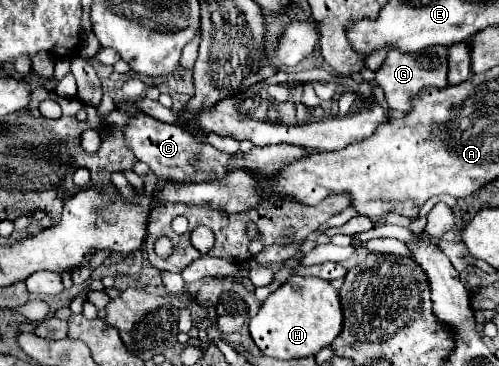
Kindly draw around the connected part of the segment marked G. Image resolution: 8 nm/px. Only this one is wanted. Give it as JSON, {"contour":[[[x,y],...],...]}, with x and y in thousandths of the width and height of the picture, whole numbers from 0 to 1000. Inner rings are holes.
{"contour":[[[862,126],[846,131],[830,148],[790,148],[782,142],[754,197],[749,224],[770,246],[774,279],[786,301],[818,306],[822,301],[822,268],[838,257],[854,235],[870,240],[890,240],[894,235],[894,191],[898,191],[898,131],[894,126]]]}

